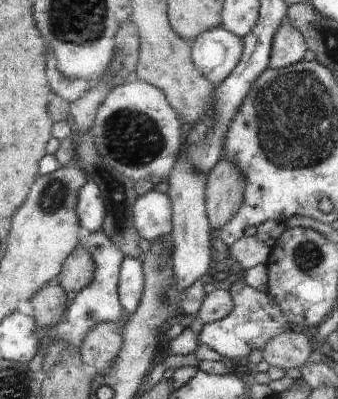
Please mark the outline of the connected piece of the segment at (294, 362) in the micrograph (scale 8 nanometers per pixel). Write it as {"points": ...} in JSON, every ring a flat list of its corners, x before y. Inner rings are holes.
{"points":[[298,328,285,330,262,347,263,359,279,369,300,368,310,358,313,336]]}

